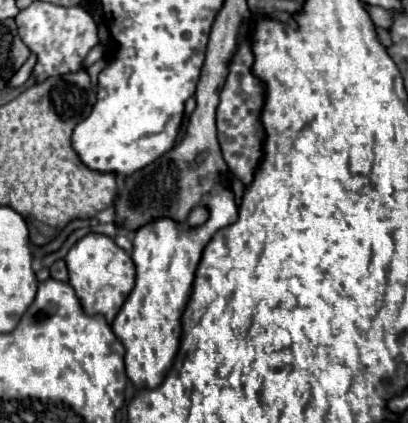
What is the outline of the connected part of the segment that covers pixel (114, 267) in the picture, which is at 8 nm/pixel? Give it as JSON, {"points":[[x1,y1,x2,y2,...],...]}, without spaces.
{"points":[[86,234,82,240,78,240,68,256,66,256,66,268,68,268,68,282,74,288,82,310,86,314,102,314,108,324,114,320,118,310,122,308,126,296,134,288,134,262,130,260,130,254,126,254,122,248,116,246,116,242,110,236,104,234]]}

